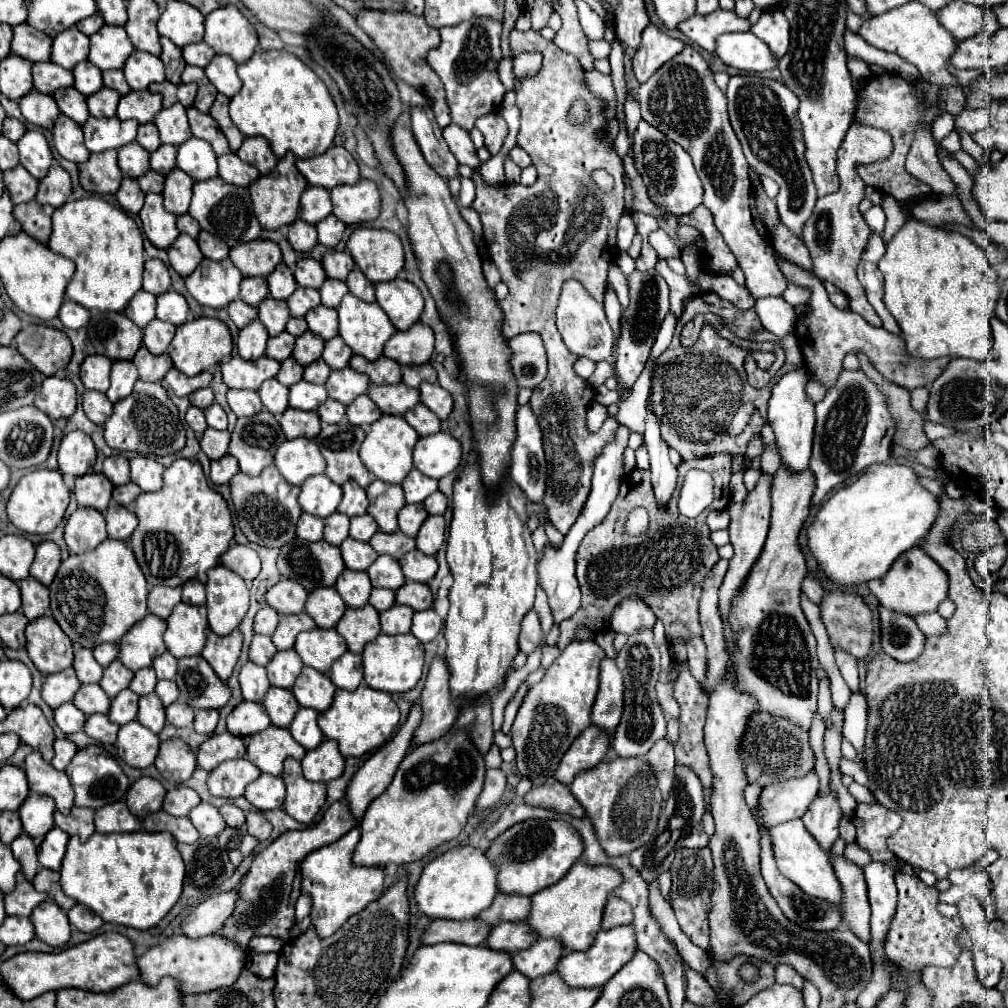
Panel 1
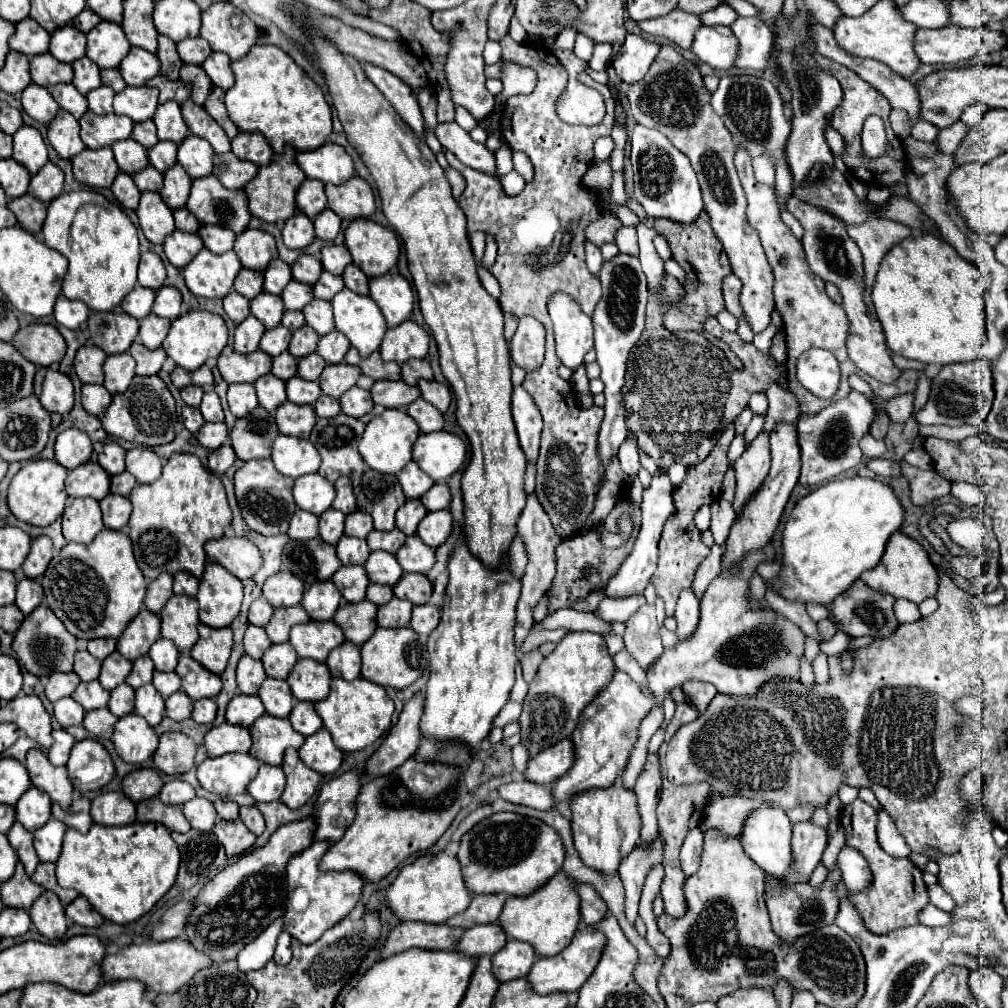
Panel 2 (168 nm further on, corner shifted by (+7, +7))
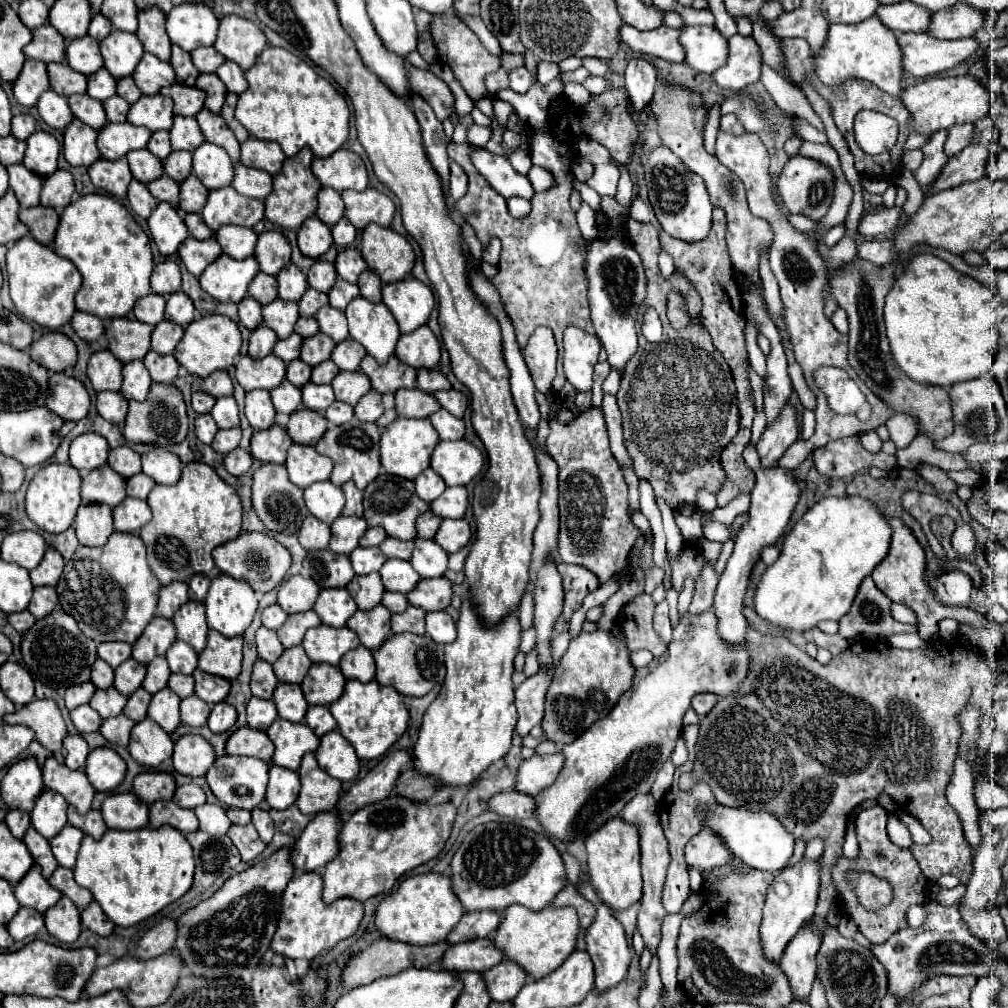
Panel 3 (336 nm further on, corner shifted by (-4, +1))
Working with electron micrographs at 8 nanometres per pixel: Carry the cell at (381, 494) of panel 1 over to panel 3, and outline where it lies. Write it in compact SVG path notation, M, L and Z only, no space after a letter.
M379 474L367 488L365 488L365 520L369 526L383 526L385 532L391 538L397 540L415 540L417 532L415 532L415 520L419 514L429 510L429 504L425 500L421 500L415 494L415 484L411 480L399 478L399 476L391 476L391 474Z

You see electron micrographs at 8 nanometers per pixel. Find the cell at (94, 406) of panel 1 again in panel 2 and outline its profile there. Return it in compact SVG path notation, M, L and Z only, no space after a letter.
M86 384L86 386L82 386L80 400L82 400L82 406L86 408L86 412L90 412L92 416L102 416L112 402L112 394L106 392L104 386Z

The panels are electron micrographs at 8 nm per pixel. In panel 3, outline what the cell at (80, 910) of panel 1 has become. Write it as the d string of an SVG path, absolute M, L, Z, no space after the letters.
M91 902L81 912L81 922L83 922L83 926L87 926L91 932L95 932L99 936L109 936L115 928L115 924L105 916L105 912L101 910L101 906L97 902Z

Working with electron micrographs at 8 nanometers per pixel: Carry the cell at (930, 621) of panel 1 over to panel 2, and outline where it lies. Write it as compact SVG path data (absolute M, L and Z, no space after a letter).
M896 600L894 614L896 614L900 624L904 624L904 622L916 622L920 618L918 606L914 602L910 602L910 600Z

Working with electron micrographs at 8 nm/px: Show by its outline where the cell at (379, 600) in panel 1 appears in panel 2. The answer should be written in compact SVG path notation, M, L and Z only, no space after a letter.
M370 584L366 590L366 598L378 606L386 604L392 598L392 586L384 586L384 584Z

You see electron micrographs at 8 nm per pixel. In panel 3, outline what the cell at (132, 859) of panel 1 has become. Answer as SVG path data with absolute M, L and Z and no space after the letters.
M147 826L133 832L107 830L101 840L83 836L75 864L75 882L93 892L93 898L117 926L135 926L179 900L191 888L193 872L193 848L181 832L173 830L173 826Z

